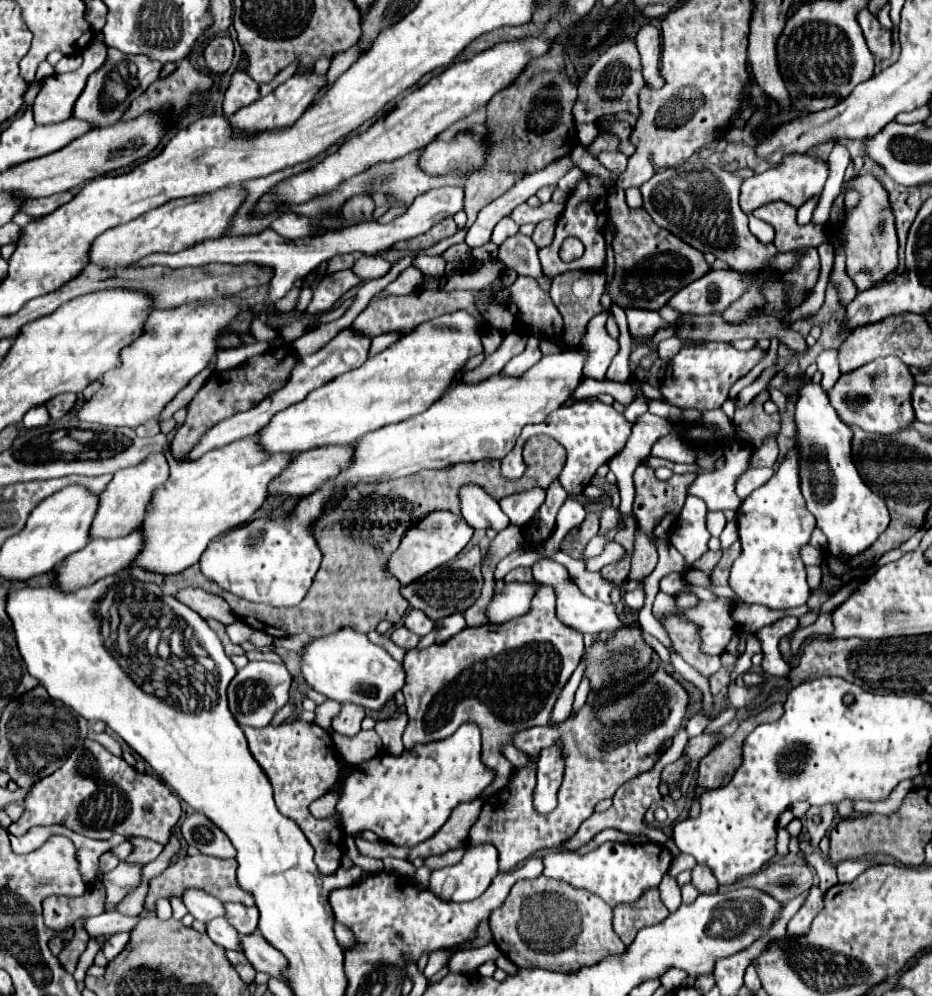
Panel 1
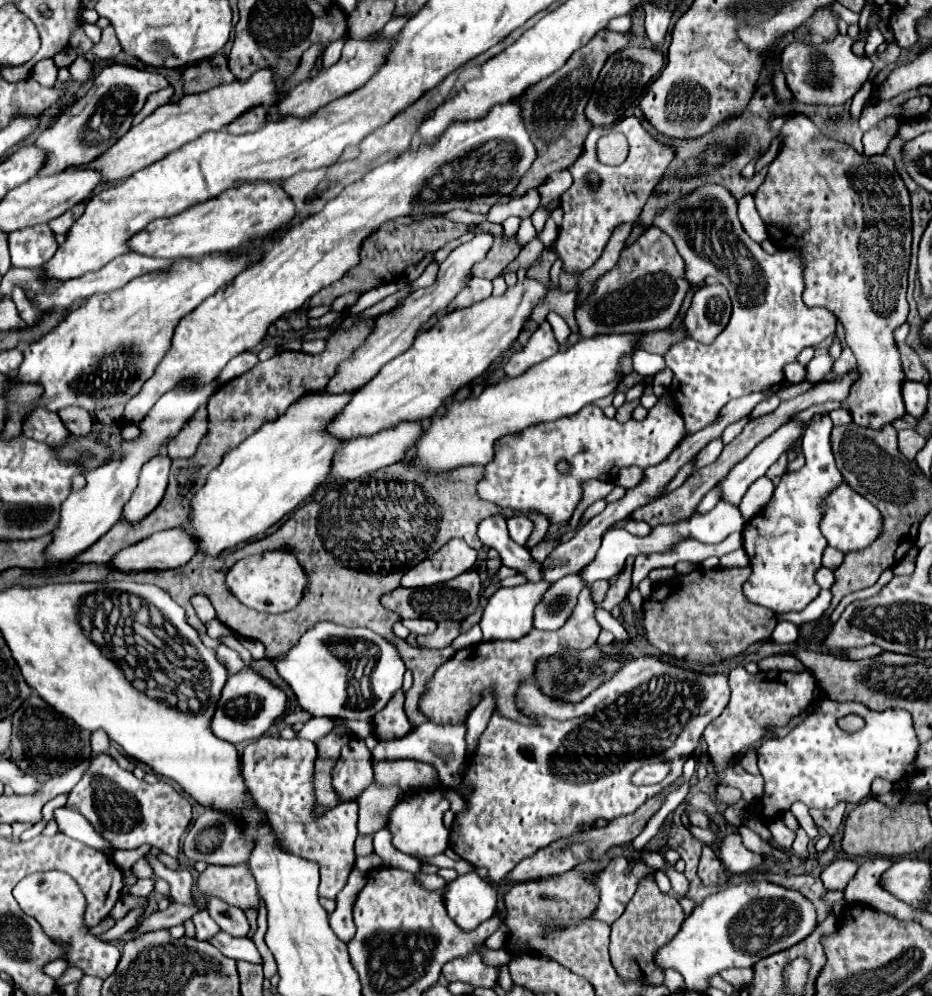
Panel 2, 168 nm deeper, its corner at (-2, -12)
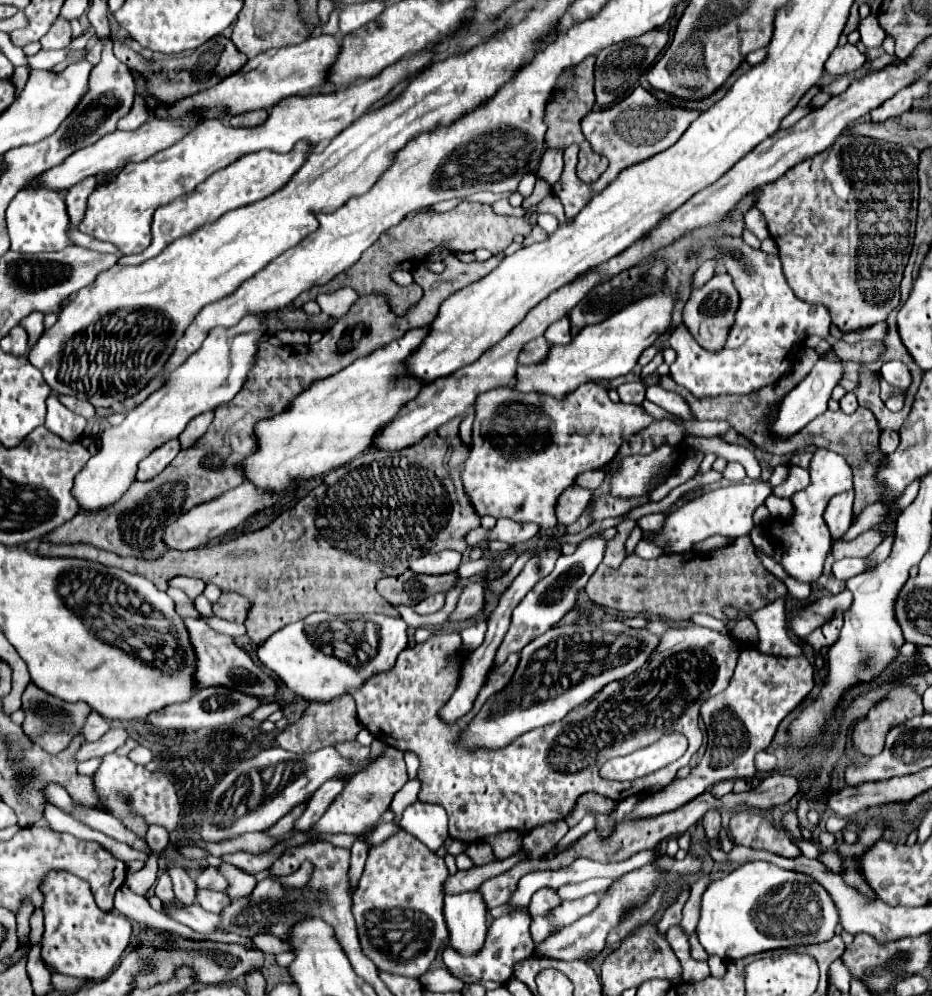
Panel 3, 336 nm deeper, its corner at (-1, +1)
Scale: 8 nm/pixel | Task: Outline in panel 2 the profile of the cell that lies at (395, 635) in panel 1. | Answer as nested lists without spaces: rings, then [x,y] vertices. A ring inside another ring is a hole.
[[[444,621],[438,625],[438,629],[432,635],[420,635],[418,645],[432,647],[432,649],[448,647],[460,635],[460,627],[462,627],[462,621]]]

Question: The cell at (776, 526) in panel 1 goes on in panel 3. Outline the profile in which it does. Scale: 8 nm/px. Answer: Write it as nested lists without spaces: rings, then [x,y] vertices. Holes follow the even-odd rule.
[[[815,448],[813,458],[809,462],[809,474],[811,474],[809,486],[791,496],[793,514],[789,518],[771,518],[761,528],[775,546],[781,546],[783,570],[797,582],[815,584],[823,574],[823,564],[831,550],[831,534],[823,520],[823,512],[835,494],[853,488],[853,476],[847,462],[827,448]]]

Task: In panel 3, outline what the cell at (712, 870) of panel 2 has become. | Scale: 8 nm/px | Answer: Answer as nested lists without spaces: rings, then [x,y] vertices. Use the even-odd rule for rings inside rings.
[[[709,810],[709,812],[703,816],[703,828],[705,828],[707,840],[717,840],[717,838],[719,838],[721,816],[719,816],[717,810]]]

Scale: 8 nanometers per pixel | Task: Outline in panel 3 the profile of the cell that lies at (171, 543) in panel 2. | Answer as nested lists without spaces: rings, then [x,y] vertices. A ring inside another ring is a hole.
[[[243,482],[235,490],[229,490],[227,494],[223,494],[223,496],[211,500],[211,502],[199,504],[199,506],[191,508],[189,512],[185,512],[183,516],[179,516],[175,522],[171,522],[165,528],[163,542],[167,544],[167,548],[173,548],[173,550],[193,550],[193,548],[199,548],[199,546],[211,542],[213,538],[223,536],[227,530],[237,528],[247,516],[255,514],[257,510],[273,506],[277,500],[281,500],[281,496],[283,494],[259,494],[259,490],[255,490],[255,486],[251,486],[249,482]]]

